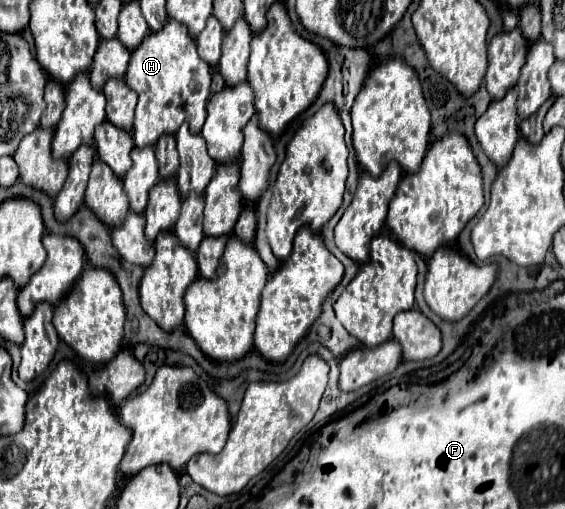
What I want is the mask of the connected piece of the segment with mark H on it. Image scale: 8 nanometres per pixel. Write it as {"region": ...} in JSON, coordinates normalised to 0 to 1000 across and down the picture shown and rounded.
{"region":[[[299,35],[281,63],[260,67],[232,102],[221,161],[246,185],[235,251],[239,287],[253,291],[274,283],[285,263],[310,263],[324,240],[335,244],[338,259],[356,259],[366,228],[363,208],[373,185],[373,138],[370,126],[352,114],[345,79],[335,71],[331,55],[324,55],[313,39]]]}

